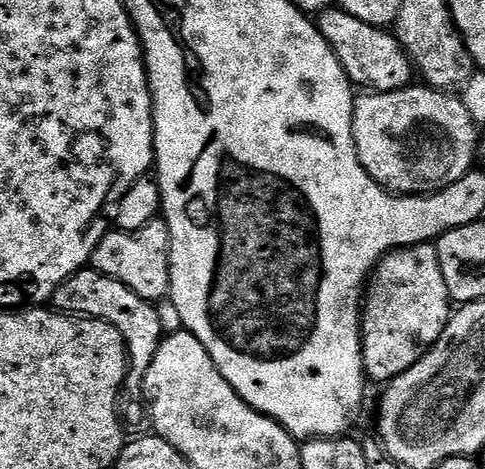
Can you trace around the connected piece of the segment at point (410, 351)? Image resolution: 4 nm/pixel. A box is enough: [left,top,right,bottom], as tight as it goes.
[360,243,454,381]

